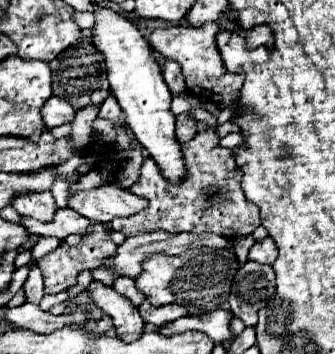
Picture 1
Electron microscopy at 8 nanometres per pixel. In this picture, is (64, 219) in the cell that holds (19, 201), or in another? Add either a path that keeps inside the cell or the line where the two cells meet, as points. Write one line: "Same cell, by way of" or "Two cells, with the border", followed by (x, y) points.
Two cells, with the border (22, 217), (29, 217), (43, 222), (50, 222), (54, 218), (55, 212), (58, 210)

